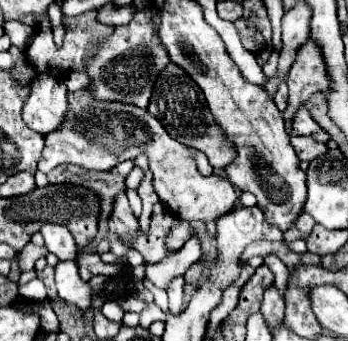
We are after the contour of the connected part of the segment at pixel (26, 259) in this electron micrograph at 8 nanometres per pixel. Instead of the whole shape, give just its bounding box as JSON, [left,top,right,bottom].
[18,242,48,272]

